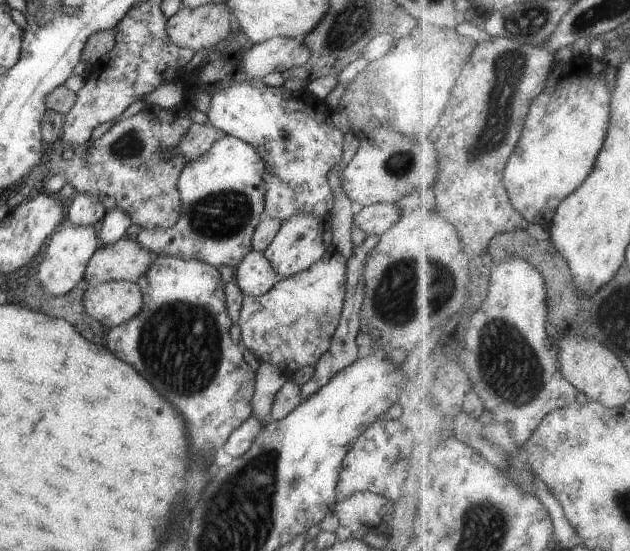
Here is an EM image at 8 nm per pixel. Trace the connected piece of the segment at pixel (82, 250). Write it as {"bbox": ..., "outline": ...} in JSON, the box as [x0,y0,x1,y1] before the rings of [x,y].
{"bbox":[37,219,102,297],"outline":[[[64,219],[57,231],[47,239],[47,247],[43,253],[43,259],[37,269],[37,281],[40,287],[52,296],[61,297],[69,293],[77,285],[83,286],[84,271],[90,257],[102,246],[97,227],[76,226]]]}

